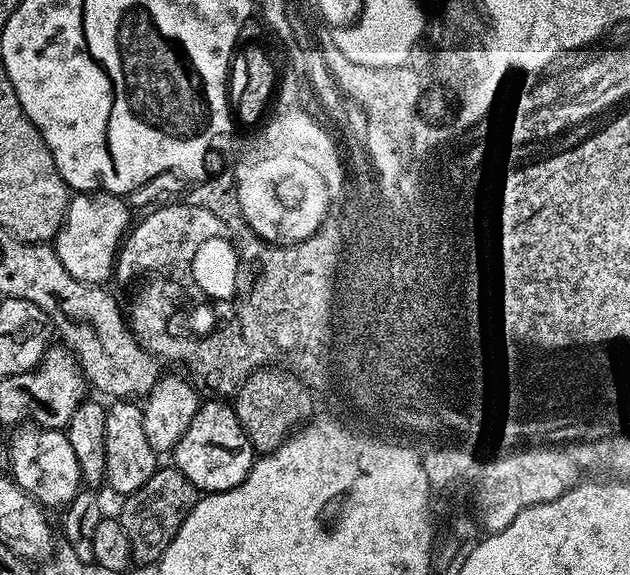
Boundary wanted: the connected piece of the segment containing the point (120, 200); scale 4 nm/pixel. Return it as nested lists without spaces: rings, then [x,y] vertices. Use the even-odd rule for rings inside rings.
[[[76,192],[69,199],[64,224],[54,241],[56,257],[83,284],[107,285],[114,276],[117,252],[130,228],[130,209],[123,195],[115,192]]]

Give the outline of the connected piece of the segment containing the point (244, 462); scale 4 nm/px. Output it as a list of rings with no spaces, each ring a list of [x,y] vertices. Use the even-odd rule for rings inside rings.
[[[220,398],[205,399],[201,403],[200,409],[194,414],[194,422],[190,422],[190,430],[186,430],[186,434],[182,434],[178,446],[174,449],[175,468],[182,474],[186,474],[186,478],[190,478],[190,482],[194,482],[194,486],[204,494],[225,492],[238,486],[248,477],[248,471],[252,469],[254,463],[253,446],[238,422],[235,407],[231,403],[226,403],[228,402]]]

